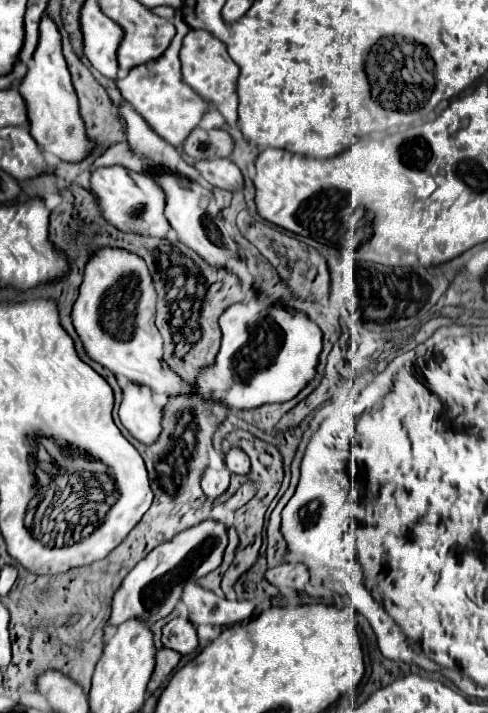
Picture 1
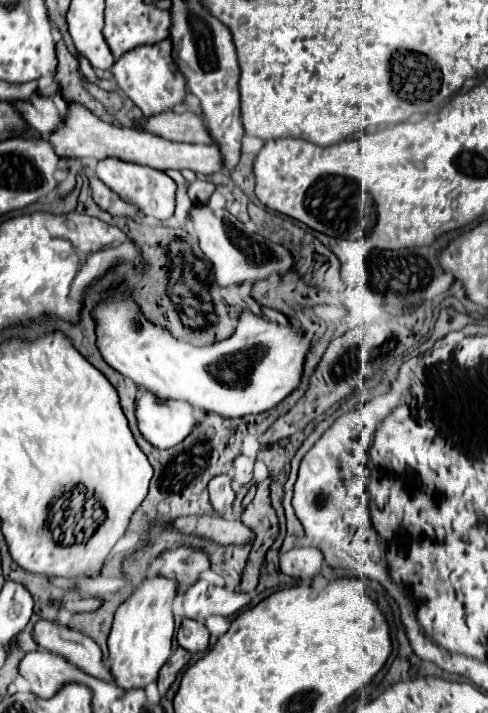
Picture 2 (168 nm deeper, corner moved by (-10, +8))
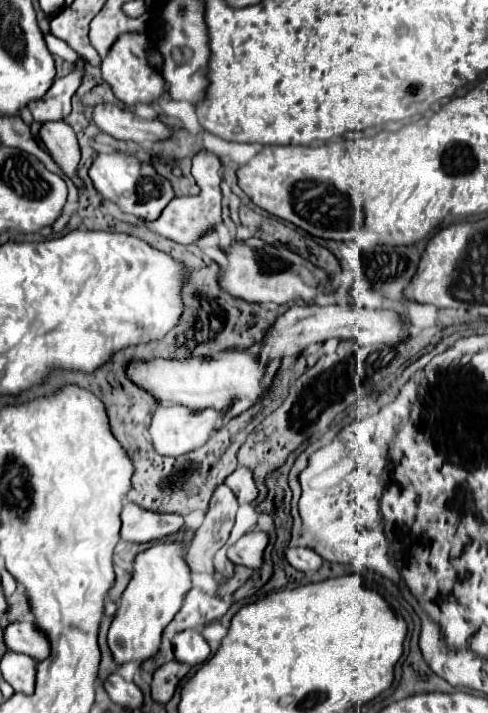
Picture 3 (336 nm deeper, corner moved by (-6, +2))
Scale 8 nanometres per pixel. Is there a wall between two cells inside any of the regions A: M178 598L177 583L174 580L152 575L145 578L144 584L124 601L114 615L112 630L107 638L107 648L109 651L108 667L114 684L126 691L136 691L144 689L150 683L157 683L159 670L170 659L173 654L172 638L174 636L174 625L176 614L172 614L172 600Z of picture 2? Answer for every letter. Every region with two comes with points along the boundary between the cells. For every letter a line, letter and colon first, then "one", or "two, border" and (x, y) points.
A: one

